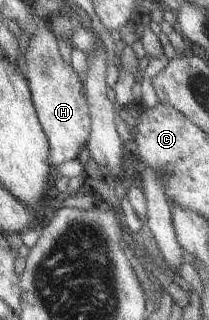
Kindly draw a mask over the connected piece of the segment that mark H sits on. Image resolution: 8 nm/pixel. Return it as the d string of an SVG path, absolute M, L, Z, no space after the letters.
M42 19L26 46L26 78L38 120L48 140L48 162L53 167L78 156L90 134L90 115L84 85L78 72L59 55L58 39Z

